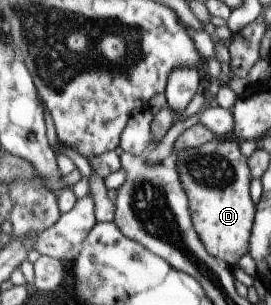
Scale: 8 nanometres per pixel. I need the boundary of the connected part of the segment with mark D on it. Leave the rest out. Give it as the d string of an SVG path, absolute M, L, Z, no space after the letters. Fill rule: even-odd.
M212 138L199 147L186 148L176 155L175 169L187 198L192 228L200 239L202 246L210 256L226 263L228 268L235 267L240 256L248 252L251 226L255 213L255 207L248 195L251 174L247 165L247 158L239 151L238 142Z

